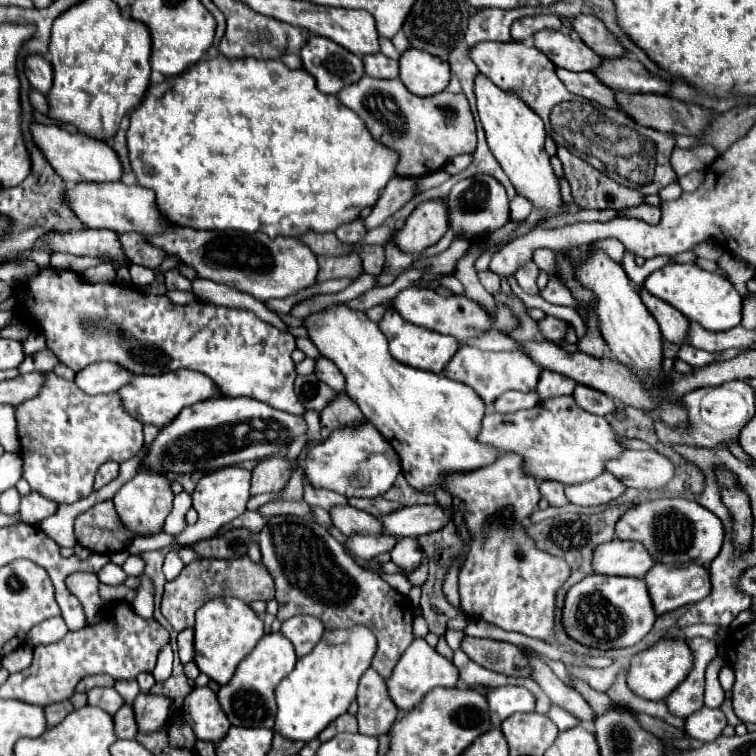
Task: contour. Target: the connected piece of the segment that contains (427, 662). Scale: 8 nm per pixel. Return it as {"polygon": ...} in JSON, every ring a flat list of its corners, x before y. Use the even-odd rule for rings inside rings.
{"polygon":[[416,639,408,651,402,655,402,659,396,663,392,675,386,679,388,695,394,701,394,705,402,711,408,711,420,703,420,697,426,695,426,691,434,687,456,687,458,683,458,669,452,661,444,659,436,649,432,649,424,639]]}

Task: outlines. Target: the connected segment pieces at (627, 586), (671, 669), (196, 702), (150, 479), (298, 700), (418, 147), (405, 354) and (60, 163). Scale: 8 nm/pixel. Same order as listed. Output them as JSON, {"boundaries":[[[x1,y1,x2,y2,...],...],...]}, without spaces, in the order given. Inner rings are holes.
{"boundaries":[[[594,573,568,591,562,621,572,639,598,649,614,649,636,645,652,629,656,611,652,607,644,579]],[[660,639,656,645,632,657,630,669,626,673,626,683,634,695,642,699,658,701,658,699,666,699,678,687,678,683,686,679,690,669,692,669,692,653,688,651,686,641,684,639]],[[194,687,184,699,182,707,198,739,216,743,228,733,230,721,222,711,216,693,210,687]],[[138,471,134,479,130,479,116,495,114,495,114,505,118,511,118,517,124,525,134,535,140,537,150,537,162,531,164,519,172,509,172,499,174,493,170,491,170,481,162,475,152,475,148,471]],[[354,625,342,631,324,631,316,647,298,659,294,671,282,679,276,689,278,715,274,731,292,741,312,741,336,717,348,711,356,697,358,681,370,667,376,651,376,637,364,625]],[[364,77,344,87,336,97,364,121,378,143,398,153,396,175,400,177,426,177,426,173,438,171,452,157,476,149,476,125,464,93,454,95,442,91,432,97,418,97,400,79,384,81]],[[390,309,384,319,380,321,380,329,386,335,388,343,390,343,390,353,396,361,414,367,414,369,424,369,424,371,432,371,432,373,440,373,444,369,444,365,454,357,454,353,460,349,460,343,456,341,456,337,452,335,442,335,442,333,434,333,422,327,414,327,412,323,400,319,400,315,396,315,394,309]],[[36,121,30,125,30,135,34,145,46,157,46,161,66,183,106,183,122,179,120,161,108,143,92,143,92,139,84,139,84,135,80,133,70,133,62,127,44,125]]]}

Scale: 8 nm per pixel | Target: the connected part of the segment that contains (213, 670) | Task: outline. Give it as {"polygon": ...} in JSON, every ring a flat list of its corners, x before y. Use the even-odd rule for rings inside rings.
{"polygon":[[218,597,198,609,194,633,194,663,218,685,226,685,232,679,238,663,256,647,256,643,264,635,264,621,244,601,234,597]]}

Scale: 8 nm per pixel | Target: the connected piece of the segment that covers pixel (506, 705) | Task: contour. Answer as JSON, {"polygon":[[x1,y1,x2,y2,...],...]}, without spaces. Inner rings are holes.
{"polygon":[[496,687,486,693,488,701,488,713,492,725,500,725,504,719,508,719,512,713,528,713,534,711,534,695,524,687]]}

